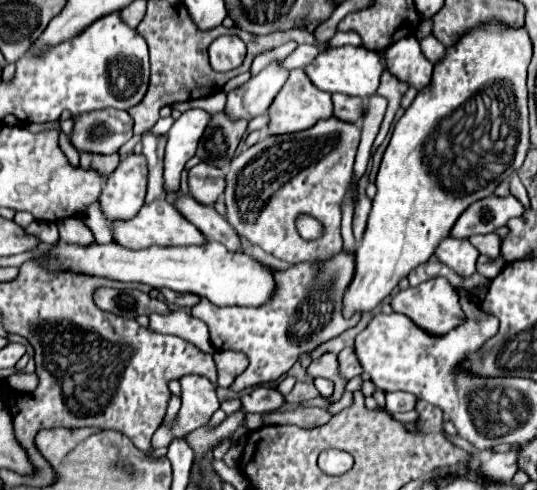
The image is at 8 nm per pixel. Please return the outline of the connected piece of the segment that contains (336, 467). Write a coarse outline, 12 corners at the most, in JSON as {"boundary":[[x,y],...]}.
{"boundary":[[331,450],[331,470],[327,474],[345,474],[353,466],[347,452]]}

